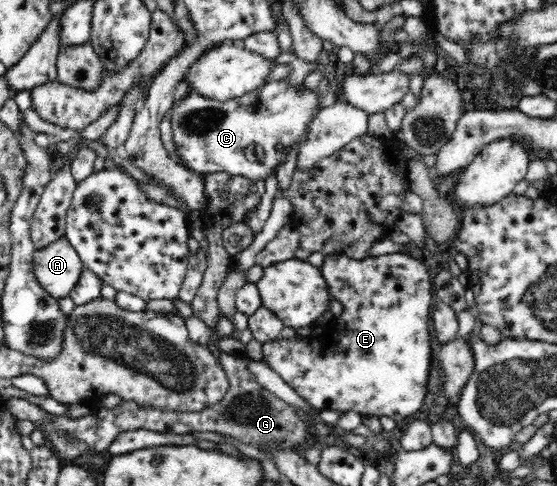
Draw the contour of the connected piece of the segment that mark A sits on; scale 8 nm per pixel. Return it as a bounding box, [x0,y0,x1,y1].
[34,236,83,299]

